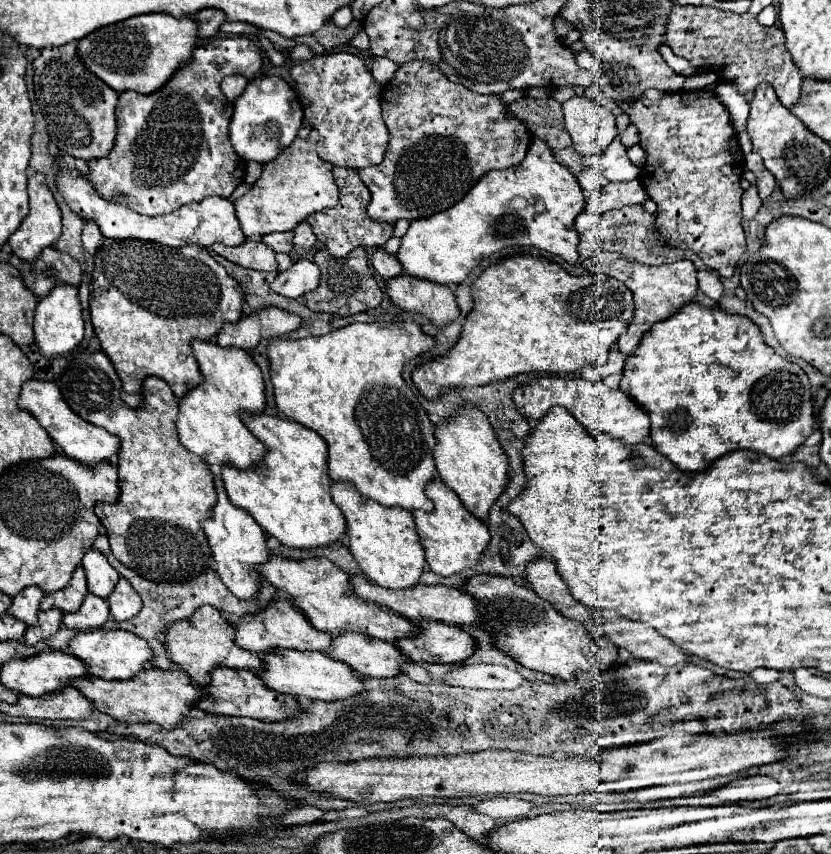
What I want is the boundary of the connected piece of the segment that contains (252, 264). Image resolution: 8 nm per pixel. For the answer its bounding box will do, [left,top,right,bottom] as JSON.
[211,240,277,272]

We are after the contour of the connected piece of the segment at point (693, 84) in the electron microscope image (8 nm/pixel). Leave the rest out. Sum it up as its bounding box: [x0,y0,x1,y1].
[684,72,720,90]

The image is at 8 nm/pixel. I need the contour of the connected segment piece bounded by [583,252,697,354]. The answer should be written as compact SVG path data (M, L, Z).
M597 252L589 260L583 262L583 268L595 274L597 272L609 274L621 280L633 292L633 306L635 306L633 320L629 322L627 332L623 332L621 338L617 340L617 346L623 354L631 354L639 346L641 336L655 322L665 320L671 312L677 312L681 306L689 304L697 294L697 278L695 278L697 270L691 260L677 260L673 264L661 264L661 266L647 266L641 262L629 262L625 256L615 254L615 252Z

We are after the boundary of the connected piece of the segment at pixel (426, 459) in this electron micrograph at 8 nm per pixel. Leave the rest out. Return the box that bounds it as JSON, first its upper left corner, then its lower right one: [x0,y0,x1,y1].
[267,322,435,510]

